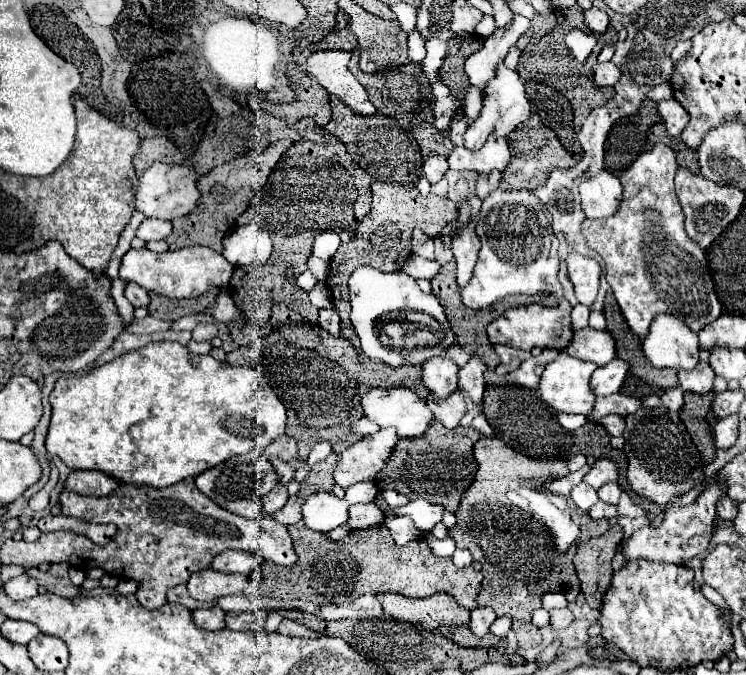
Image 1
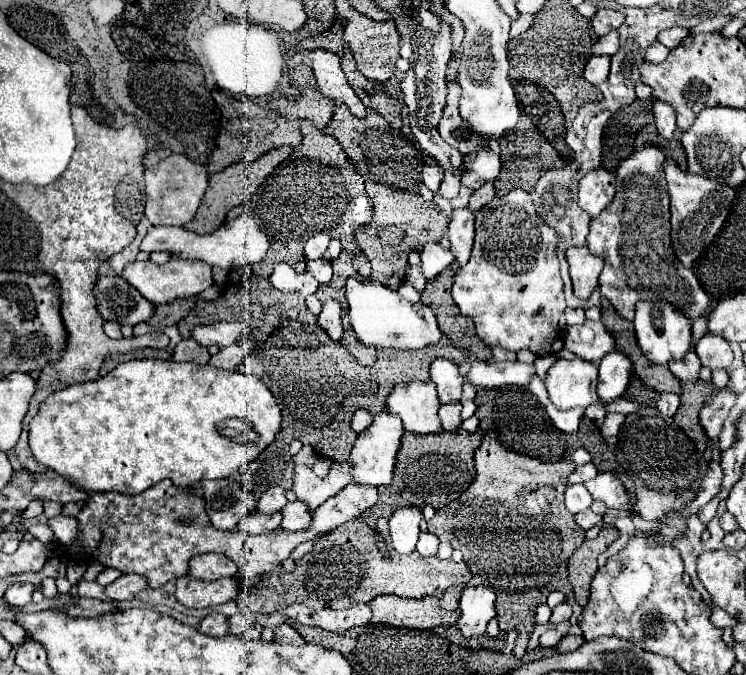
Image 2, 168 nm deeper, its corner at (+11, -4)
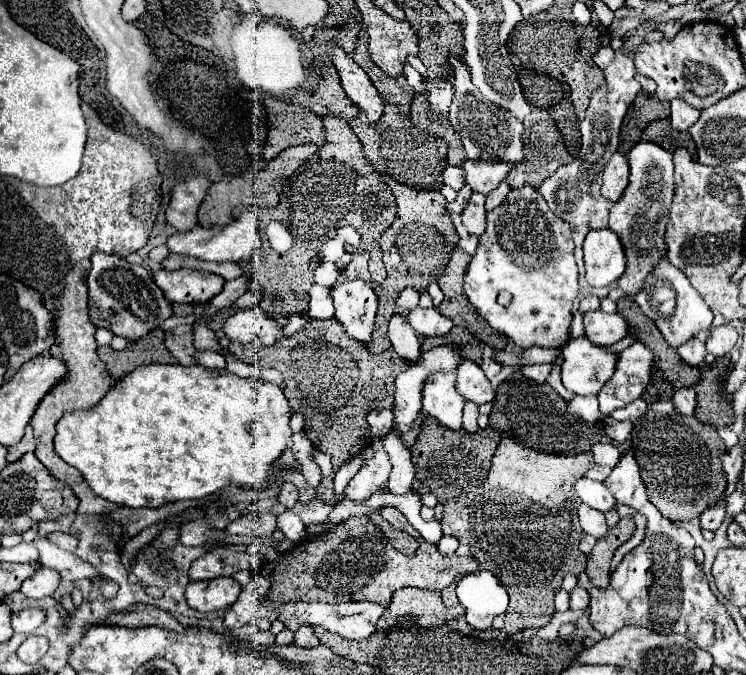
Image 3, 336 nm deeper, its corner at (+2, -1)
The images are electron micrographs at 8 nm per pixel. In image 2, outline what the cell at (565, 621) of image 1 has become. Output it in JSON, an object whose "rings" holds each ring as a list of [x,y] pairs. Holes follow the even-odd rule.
{"rings":[[[560,603],[558,607],[552,609],[552,617],[550,617],[550,623],[552,625],[558,625],[558,623],[564,623],[568,621],[572,615],[572,607],[568,603]]]}

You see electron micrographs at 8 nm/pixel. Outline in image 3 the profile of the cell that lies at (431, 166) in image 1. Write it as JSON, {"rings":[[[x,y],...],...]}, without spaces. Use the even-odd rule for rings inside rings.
{"rings":[[[447,166],[445,172],[443,172],[443,182],[459,192],[465,186],[465,172],[463,172],[463,168]]]}

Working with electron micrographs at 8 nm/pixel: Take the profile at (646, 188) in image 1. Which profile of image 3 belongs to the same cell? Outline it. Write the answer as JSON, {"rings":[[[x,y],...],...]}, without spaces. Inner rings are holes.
{"rings":[[[637,142],[629,152],[631,176],[629,186],[623,196],[615,202],[609,216],[609,226],[619,234],[625,254],[627,254],[627,270],[619,280],[619,288],[623,288],[629,298],[637,294],[641,288],[641,280],[653,270],[657,260],[665,258],[665,220],[669,214],[669,204],[673,200],[673,160],[667,150],[653,142]]]}

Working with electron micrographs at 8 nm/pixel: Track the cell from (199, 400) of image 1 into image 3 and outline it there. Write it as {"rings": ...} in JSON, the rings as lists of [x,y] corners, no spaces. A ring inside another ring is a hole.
{"rings":[[[151,364],[151,366],[141,366],[135,368],[129,376],[125,376],[113,390],[105,394],[101,404],[93,408],[93,412],[69,412],[57,422],[57,434],[55,434],[55,450],[57,454],[73,468],[77,468],[91,490],[99,494],[101,498],[119,504],[119,506],[129,506],[129,508],[159,508],[167,502],[177,502],[177,500],[197,500],[205,498],[209,494],[215,494],[227,486],[239,486],[239,488],[261,488],[267,484],[267,472],[271,470],[273,462],[285,452],[289,438],[291,438],[291,428],[289,428],[289,418],[291,418],[291,406],[287,398],[283,396],[283,390],[271,382],[263,380],[251,380],[251,378],[239,378],[231,372],[219,372],[219,370],[209,370],[205,366],[163,366],[163,364]]]}

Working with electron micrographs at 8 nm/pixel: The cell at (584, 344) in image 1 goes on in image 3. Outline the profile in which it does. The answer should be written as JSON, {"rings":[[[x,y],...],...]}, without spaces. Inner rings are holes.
{"rings":[[[601,308],[585,312],[585,336],[593,340],[593,344],[611,346],[627,336],[629,326],[621,314],[607,314]]]}

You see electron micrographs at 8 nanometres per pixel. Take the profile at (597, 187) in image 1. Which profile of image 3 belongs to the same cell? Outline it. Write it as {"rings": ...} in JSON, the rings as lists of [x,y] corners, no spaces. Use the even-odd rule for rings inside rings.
{"rings":[[[615,152],[609,160],[609,164],[605,166],[605,172],[603,172],[603,186],[601,186],[601,192],[605,198],[609,200],[619,200],[623,190],[627,188],[629,184],[629,162],[627,162],[627,156],[623,156],[621,152]]]}

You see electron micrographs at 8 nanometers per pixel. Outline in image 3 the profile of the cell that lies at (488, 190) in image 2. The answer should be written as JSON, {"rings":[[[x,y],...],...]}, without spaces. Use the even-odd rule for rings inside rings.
{"rings":[[[501,182],[499,188],[495,188],[491,194],[487,194],[487,204],[485,204],[485,208],[487,208],[487,210],[493,210],[495,206],[499,206],[499,204],[505,200],[505,196],[509,194],[509,190],[511,190],[511,188],[509,188],[505,182]]]}

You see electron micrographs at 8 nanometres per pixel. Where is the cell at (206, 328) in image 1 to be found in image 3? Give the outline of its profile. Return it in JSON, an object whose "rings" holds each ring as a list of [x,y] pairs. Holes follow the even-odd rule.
{"rings":[[[253,306],[247,310],[235,312],[223,326],[227,338],[243,342],[243,344],[259,344],[273,346],[283,338],[283,330],[275,318],[267,314],[261,306]]]}

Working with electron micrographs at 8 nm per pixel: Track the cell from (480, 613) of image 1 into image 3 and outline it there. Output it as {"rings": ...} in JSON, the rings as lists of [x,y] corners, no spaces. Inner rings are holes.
{"rings":[[[473,572],[457,584],[457,598],[465,606],[465,620],[475,630],[485,630],[507,610],[507,590],[489,572]]]}

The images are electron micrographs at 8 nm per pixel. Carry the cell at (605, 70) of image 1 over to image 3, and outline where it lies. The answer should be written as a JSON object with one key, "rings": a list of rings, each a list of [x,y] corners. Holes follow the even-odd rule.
{"rings":[[[603,46],[603,48],[599,48],[595,54],[593,54],[593,62],[599,66],[599,68],[605,68],[611,60],[613,60],[613,50],[609,48],[609,46]]]}

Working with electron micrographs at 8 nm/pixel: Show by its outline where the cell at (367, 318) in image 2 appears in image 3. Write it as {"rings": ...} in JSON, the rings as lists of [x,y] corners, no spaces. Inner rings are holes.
{"rings":[[[415,308],[407,318],[419,336],[445,336],[455,326],[453,320],[441,316],[435,308]]]}

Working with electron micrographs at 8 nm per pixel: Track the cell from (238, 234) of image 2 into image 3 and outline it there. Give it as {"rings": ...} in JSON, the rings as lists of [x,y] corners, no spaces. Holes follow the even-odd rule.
{"rings":[[[255,212],[243,214],[239,220],[223,226],[223,228],[197,228],[193,232],[181,232],[175,234],[167,240],[167,246],[173,254],[183,254],[183,256],[195,256],[199,260],[209,260],[209,262],[241,262],[249,260],[259,248],[263,248],[263,232],[261,232],[261,222]]]}

